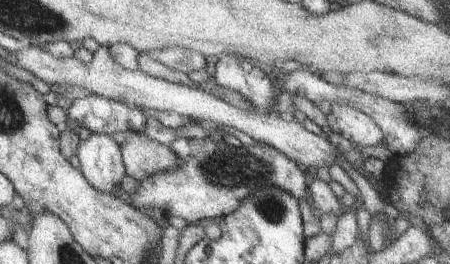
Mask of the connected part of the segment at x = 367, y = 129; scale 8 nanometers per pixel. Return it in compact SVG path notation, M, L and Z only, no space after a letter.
M332 104L328 114L324 114L331 132L340 134L357 147L376 146L383 140L376 123L363 112L345 104Z

